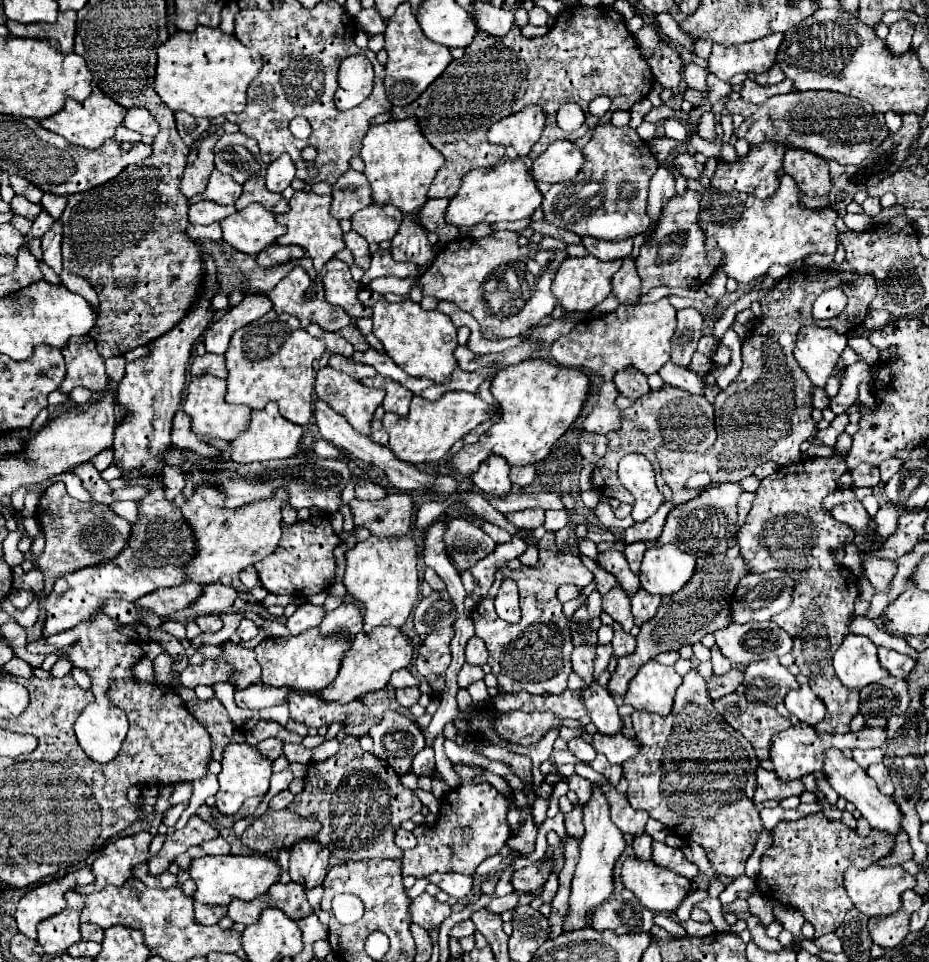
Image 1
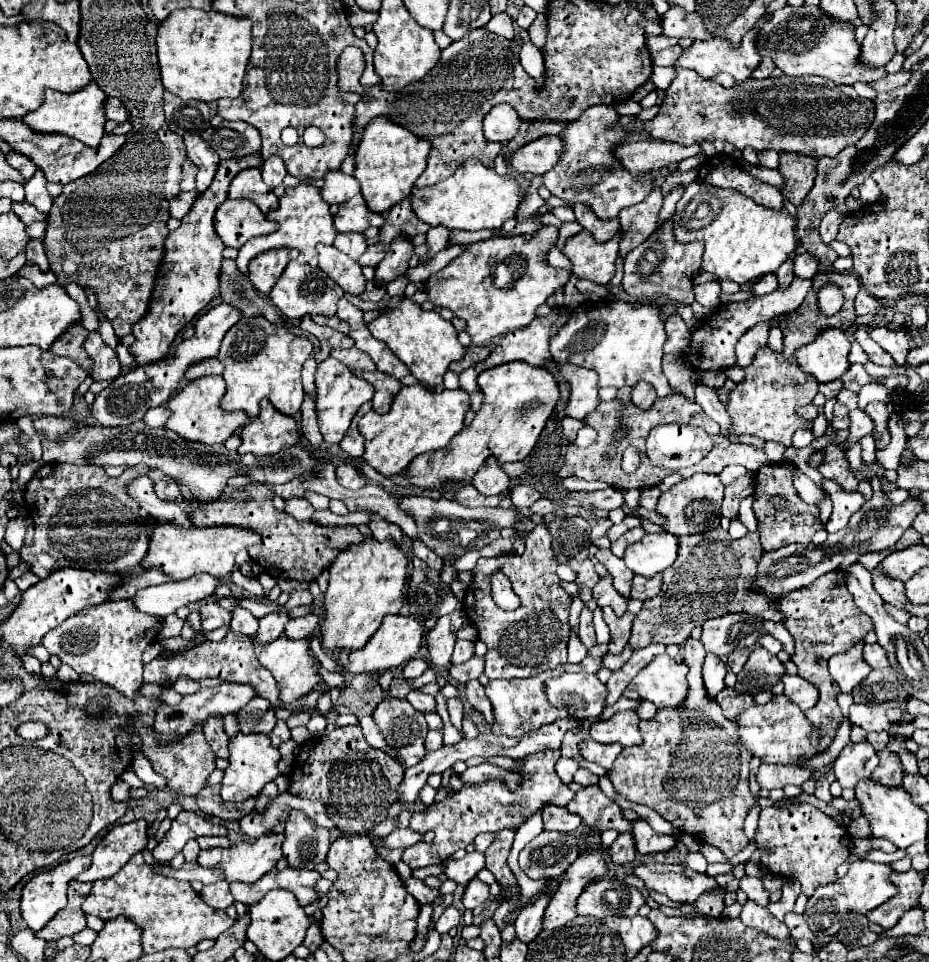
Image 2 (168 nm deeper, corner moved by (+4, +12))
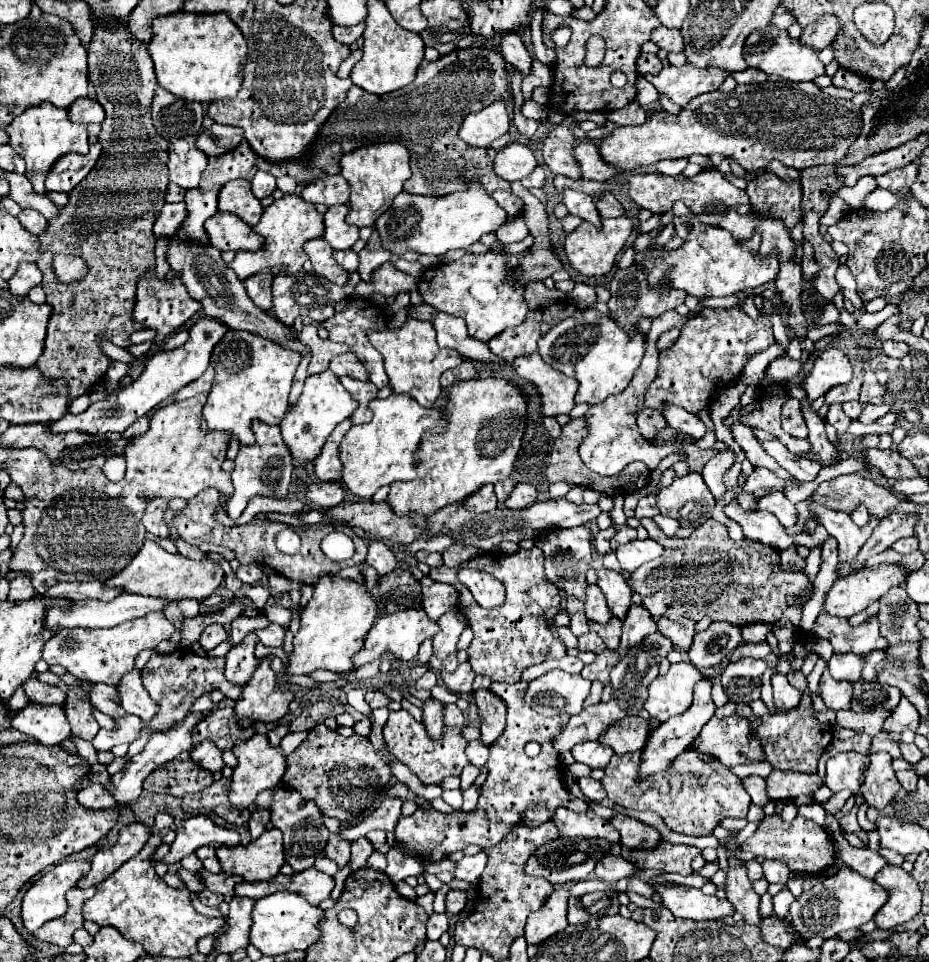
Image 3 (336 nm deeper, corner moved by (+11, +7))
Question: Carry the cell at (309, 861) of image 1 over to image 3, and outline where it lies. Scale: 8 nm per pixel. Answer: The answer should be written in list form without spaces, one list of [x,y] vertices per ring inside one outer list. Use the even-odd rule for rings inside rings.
[[[279,787],[273,793],[271,825],[277,827],[279,831],[283,831],[283,839],[285,839],[285,843],[283,843],[283,847],[285,847],[285,859],[287,859],[287,863],[295,871],[305,871],[305,869],[313,867],[317,855],[325,849],[327,839],[329,839],[329,831],[327,831],[327,827],[323,823],[321,809],[315,803],[305,801],[293,789],[285,789],[285,787]]]

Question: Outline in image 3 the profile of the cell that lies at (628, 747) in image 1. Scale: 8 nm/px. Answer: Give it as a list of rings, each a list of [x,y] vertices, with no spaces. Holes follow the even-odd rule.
[[[631,715],[631,717],[617,721],[615,725],[611,725],[605,731],[605,735],[601,735],[599,743],[609,745],[617,755],[637,753],[645,747],[649,733],[651,733],[651,729],[649,729],[647,719]]]

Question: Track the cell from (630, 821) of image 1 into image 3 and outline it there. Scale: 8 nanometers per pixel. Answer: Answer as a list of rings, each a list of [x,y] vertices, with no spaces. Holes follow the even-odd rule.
[[[559,807],[553,823],[559,827],[561,837],[579,837],[579,839],[605,839],[609,843],[619,843],[619,833],[613,825],[597,817],[591,809],[587,813],[575,813],[571,809]]]

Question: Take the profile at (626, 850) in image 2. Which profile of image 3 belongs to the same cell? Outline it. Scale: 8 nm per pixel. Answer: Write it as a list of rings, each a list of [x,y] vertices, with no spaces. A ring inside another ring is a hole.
[[[611,855],[603,857],[595,865],[597,879],[601,879],[605,883],[615,883],[619,879],[629,879],[629,877],[635,875],[635,871],[637,871],[637,867],[631,861],[627,861],[623,857],[611,857]]]

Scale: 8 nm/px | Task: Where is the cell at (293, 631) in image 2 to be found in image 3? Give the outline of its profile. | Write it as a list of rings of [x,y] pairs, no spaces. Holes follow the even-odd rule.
[[[269,623],[265,629],[257,631],[257,637],[261,639],[261,643],[269,649],[279,649],[283,643],[283,635],[285,635],[285,631],[277,623]]]

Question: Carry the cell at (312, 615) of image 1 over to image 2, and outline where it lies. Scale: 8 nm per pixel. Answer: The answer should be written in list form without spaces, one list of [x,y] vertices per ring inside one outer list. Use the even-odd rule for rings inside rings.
[[[276,610],[276,612],[266,614],[264,618],[260,618],[260,630],[256,632],[256,638],[264,644],[276,640],[284,632],[284,626],[288,624],[288,620],[290,620],[290,616],[284,610]]]

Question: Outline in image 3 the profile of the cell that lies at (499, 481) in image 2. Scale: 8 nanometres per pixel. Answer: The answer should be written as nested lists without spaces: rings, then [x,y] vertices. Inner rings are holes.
[[[483,485],[477,493],[473,493],[467,501],[465,501],[465,509],[471,513],[487,513],[491,509],[497,507],[497,497],[493,491],[493,485]]]

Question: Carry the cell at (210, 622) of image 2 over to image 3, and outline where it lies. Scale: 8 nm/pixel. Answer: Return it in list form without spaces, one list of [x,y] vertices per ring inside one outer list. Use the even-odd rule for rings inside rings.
[[[209,625],[203,633],[201,633],[201,639],[199,639],[199,643],[201,643],[201,647],[205,649],[205,651],[211,651],[211,649],[215,649],[219,643],[223,643],[223,641],[227,641],[227,631],[223,629],[223,625]]]

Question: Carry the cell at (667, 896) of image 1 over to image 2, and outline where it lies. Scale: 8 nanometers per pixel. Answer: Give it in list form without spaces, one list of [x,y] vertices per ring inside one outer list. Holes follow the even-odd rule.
[[[642,864],[634,868],[646,890],[666,894],[674,902],[694,902],[700,894],[716,888],[716,880],[680,864]]]

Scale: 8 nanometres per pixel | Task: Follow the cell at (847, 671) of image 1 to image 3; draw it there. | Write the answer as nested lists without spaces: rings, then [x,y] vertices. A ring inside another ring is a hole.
[[[825,671],[821,681],[819,681],[819,697],[833,711],[849,709],[851,707],[851,699],[853,699],[853,687],[847,681],[835,681],[829,675],[829,671]]]

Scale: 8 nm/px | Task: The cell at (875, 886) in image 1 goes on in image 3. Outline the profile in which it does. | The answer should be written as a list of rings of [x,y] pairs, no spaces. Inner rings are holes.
[[[843,867],[839,873],[825,877],[811,889],[803,891],[803,895],[791,903],[789,915],[791,915],[793,927],[801,933],[803,939],[817,937],[817,935],[823,939],[831,939],[839,935],[841,931],[857,929],[863,923],[871,921],[873,915],[885,905],[887,897],[889,895],[881,885],[877,885],[871,879],[865,879],[861,873],[849,867]]]

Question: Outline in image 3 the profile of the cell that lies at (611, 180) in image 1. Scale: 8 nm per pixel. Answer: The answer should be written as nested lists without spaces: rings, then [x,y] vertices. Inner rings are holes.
[[[565,117],[561,125],[557,125],[547,139],[543,141],[543,163],[551,169],[553,175],[565,175],[569,179],[579,181],[579,165],[575,163],[573,149],[575,149],[575,137],[571,133],[571,125],[577,123],[573,117]]]

